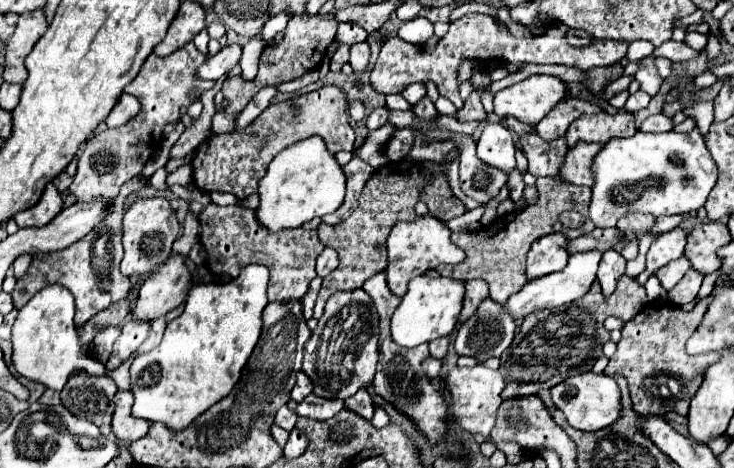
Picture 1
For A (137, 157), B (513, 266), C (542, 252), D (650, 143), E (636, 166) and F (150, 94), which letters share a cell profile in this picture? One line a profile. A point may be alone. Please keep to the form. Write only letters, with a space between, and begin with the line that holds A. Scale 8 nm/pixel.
A F
B
C
D E

